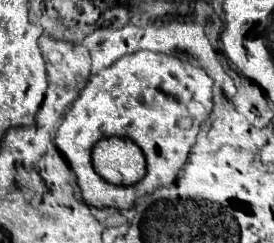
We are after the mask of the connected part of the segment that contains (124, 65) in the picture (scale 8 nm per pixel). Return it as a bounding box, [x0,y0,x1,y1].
[54,50,214,210]

